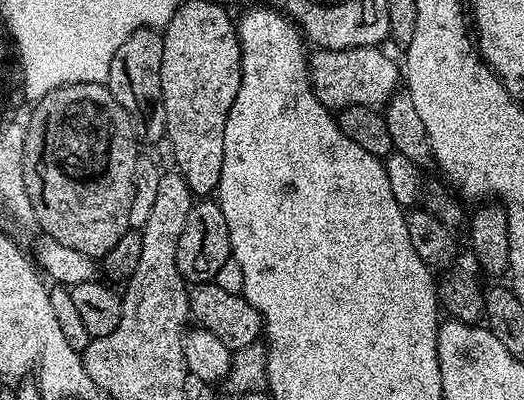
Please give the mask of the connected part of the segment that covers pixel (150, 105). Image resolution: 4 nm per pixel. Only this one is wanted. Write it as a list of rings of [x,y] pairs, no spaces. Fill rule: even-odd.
[[[141,28],[121,43],[115,57],[112,58],[108,87],[111,94],[124,106],[124,110],[130,115],[130,121],[134,127],[139,141],[154,144],[160,141],[166,134],[166,115],[164,114],[164,102],[160,90],[160,62],[164,58],[164,42],[162,32],[156,28]]]

